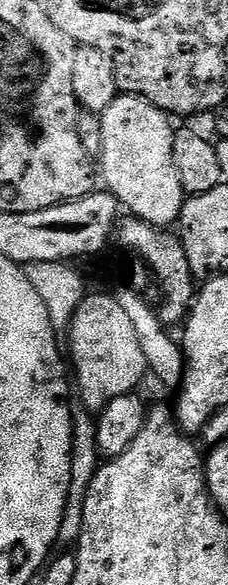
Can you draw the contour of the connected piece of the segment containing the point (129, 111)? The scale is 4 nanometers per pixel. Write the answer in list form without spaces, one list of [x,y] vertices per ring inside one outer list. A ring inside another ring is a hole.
[[[118,94],[112,103],[101,112],[101,153],[97,158],[103,166],[103,179],[106,190],[119,201],[120,208],[127,207],[134,218],[145,221],[154,227],[164,229],[178,224],[179,214],[183,208],[185,192],[181,177],[177,177],[177,165],[173,165],[173,137],[176,128],[171,127],[172,120],[167,112],[154,107],[139,95]]]

